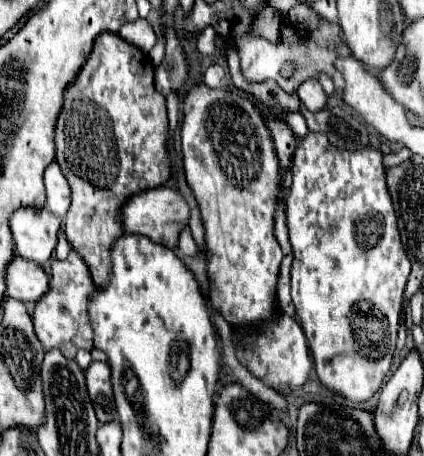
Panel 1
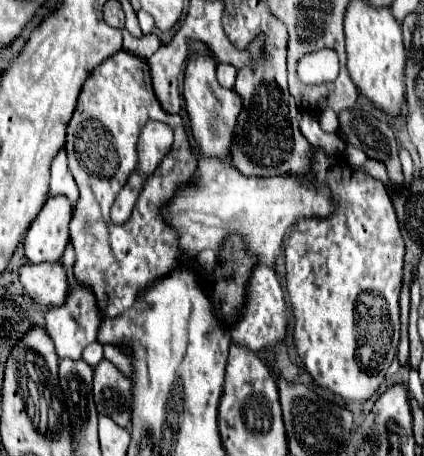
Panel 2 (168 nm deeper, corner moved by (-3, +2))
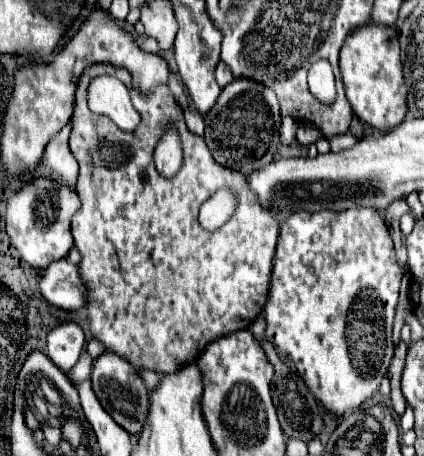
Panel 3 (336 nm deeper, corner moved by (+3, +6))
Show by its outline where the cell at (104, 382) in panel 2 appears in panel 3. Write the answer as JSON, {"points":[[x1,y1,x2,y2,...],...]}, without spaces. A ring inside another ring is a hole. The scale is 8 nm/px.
{"points":[[106,351,104,355,100,355,94,363,94,371,92,371,92,387,94,393,100,401,100,405,104,407,104,411,130,435,140,435,140,429,144,427,146,415,148,415,148,405,150,405,150,391,146,389,142,377,138,375,136,369,132,369,132,365,128,361,124,361,120,355]]}

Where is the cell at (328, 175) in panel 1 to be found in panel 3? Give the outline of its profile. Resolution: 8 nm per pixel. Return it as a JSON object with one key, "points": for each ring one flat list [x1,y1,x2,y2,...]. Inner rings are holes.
{"points":[[344,209,344,211,318,211,318,213,298,211,298,213,292,213,280,227,278,247,276,247,276,257,274,257,274,271,272,271,272,285,270,285,268,301,262,311,266,319,264,335,278,351,284,351,292,359,298,375,304,379,306,387,312,391,316,401,320,401,320,405,338,419,360,409,378,391,382,377,388,375,388,367,390,367,392,353,394,353,392,319,394,319,396,305,398,305,402,275,404,275,404,269,396,263,396,253,394,253,394,245,392,245,392,237,388,233,386,221,376,209]]}

